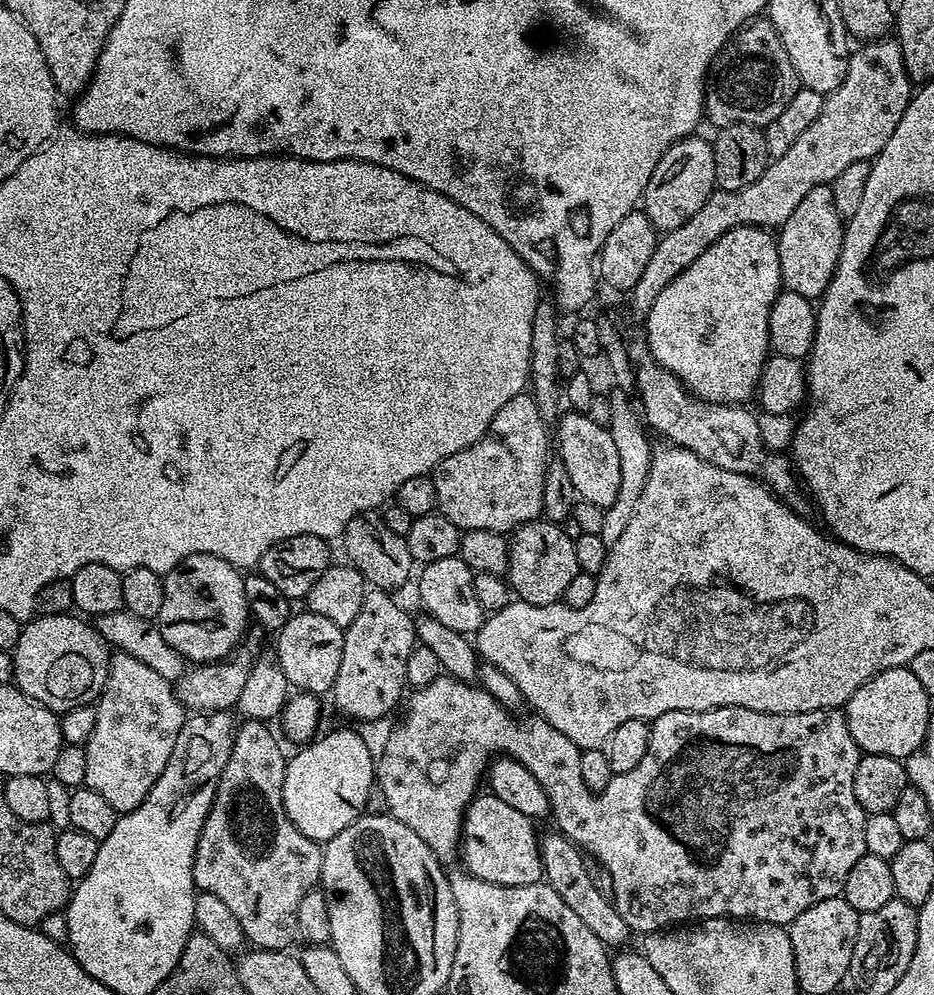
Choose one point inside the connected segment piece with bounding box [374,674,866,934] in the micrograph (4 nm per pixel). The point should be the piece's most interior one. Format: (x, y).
(751, 815)

